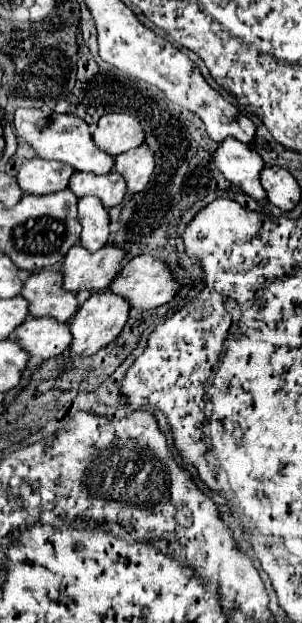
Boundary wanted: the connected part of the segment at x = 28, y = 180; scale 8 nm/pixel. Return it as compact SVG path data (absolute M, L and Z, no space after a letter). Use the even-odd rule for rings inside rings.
M34 157L18 169L16 181L24 195L46 195L66 189L72 173L74 169L66 163Z

